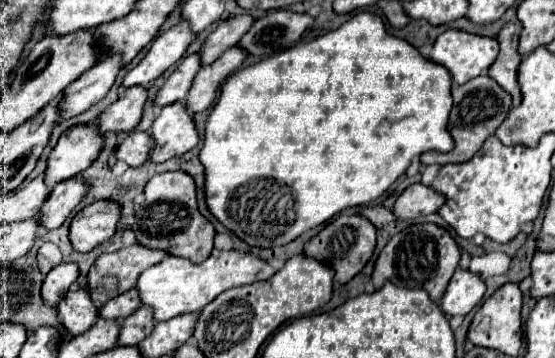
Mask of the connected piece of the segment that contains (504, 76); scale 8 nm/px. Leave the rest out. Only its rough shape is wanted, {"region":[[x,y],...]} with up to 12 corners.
{"region":[[518,20],[506,22],[496,34],[498,58],[488,70],[520,104],[516,80],[520,54]]}

